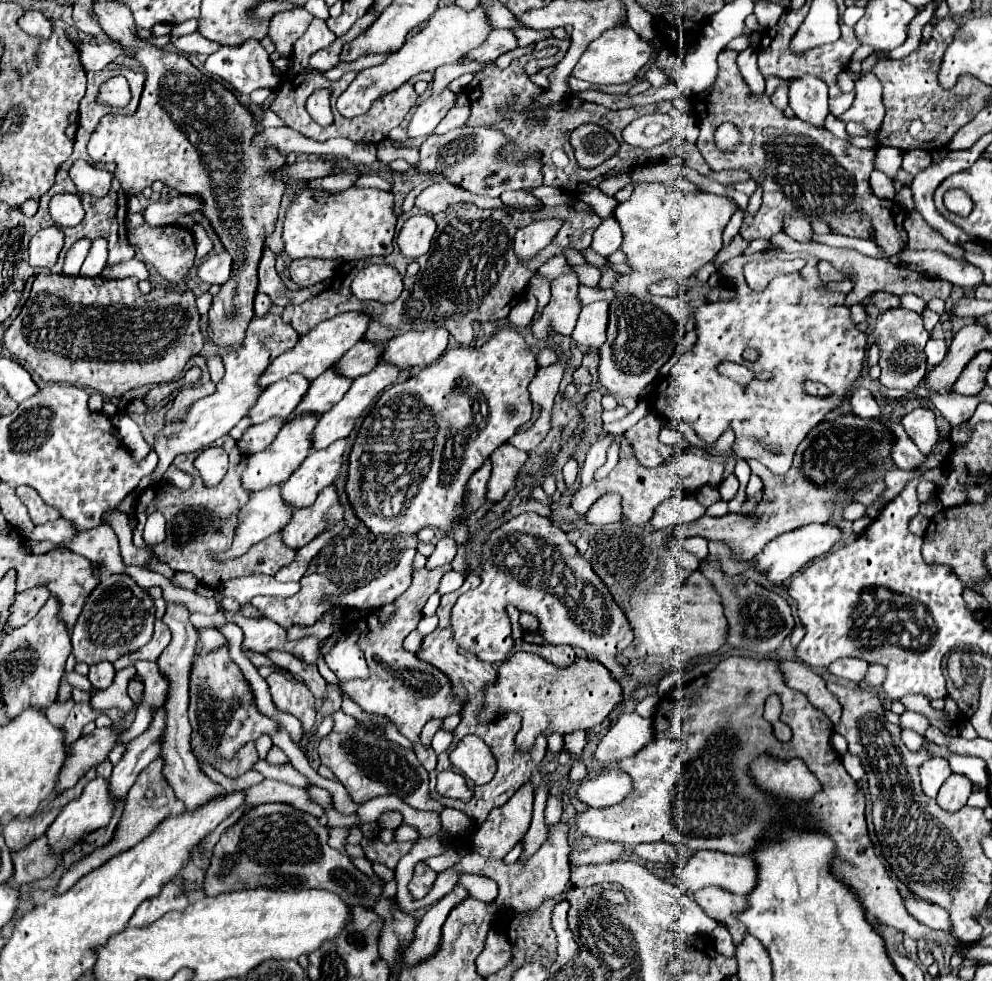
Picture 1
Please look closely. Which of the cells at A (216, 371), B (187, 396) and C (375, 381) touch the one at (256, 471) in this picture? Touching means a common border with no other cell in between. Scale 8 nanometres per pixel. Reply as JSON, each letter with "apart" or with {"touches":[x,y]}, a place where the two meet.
{"A":"apart","B":"apart","C":{"touches":[312,431]}}

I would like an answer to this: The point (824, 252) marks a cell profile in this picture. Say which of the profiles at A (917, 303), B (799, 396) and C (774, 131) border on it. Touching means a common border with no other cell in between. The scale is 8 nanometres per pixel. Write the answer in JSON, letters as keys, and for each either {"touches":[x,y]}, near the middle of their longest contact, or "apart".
{"A":{"touches":[915,295]},"B":{"touches":[803,253]},"C":{"touches":[774,235]}}

